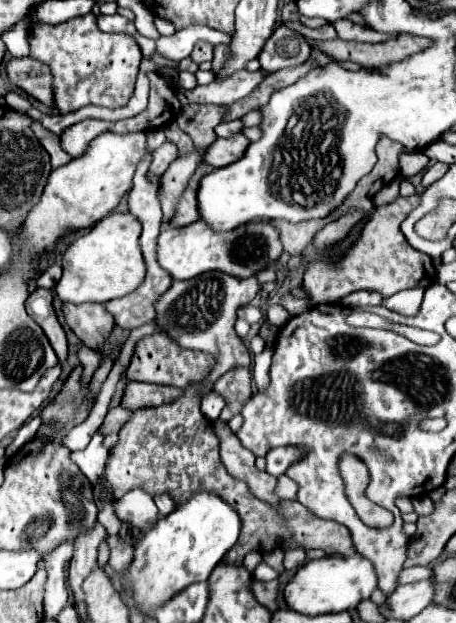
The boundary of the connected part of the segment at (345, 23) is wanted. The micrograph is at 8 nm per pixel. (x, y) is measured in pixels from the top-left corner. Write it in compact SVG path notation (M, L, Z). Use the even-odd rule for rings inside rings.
M339 19L333 23L333 27L337 29L337 35L341 39L347 39L347 41L361 41L361 43L381 43L381 41L389 41L397 35L383 35L383 33L377 33L369 27L363 27L363 25L357 25L349 19Z

